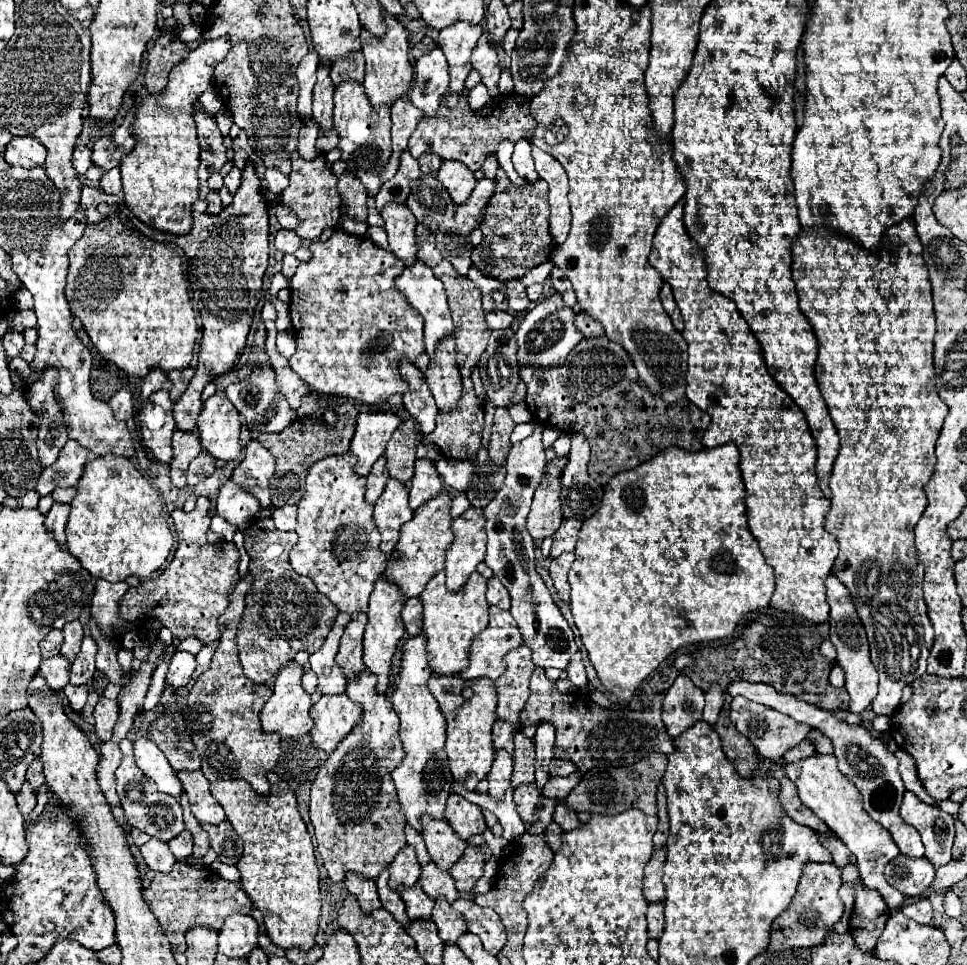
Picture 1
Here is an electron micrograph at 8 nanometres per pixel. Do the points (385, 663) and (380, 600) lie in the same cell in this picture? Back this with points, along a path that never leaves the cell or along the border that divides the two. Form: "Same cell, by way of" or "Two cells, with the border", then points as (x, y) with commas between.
Same cell, by way of (382, 663), (384, 631)

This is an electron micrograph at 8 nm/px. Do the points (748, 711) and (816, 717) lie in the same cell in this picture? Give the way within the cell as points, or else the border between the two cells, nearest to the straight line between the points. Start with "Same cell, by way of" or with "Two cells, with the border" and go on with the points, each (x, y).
Two cells, with the border (733, 697), (742, 695), (744, 698), (752, 700), (752, 702), (765, 704), (793, 718), (796, 722), (811, 726), (811, 729)

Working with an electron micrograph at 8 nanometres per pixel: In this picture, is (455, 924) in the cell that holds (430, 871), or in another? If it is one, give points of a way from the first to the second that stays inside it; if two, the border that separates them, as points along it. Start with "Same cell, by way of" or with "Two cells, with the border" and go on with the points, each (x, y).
Two cells, with the border (435, 900), (436, 898), (443, 897), (443, 899), (446, 899), (452, 905)

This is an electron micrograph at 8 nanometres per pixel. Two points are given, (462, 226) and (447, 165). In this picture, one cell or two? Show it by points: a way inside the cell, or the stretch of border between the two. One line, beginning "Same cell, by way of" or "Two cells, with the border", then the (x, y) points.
Two cells, with the border (436, 175), (436, 178), (450, 193), (450, 198), (456, 204), (463, 204), (468, 200), (477, 182)

